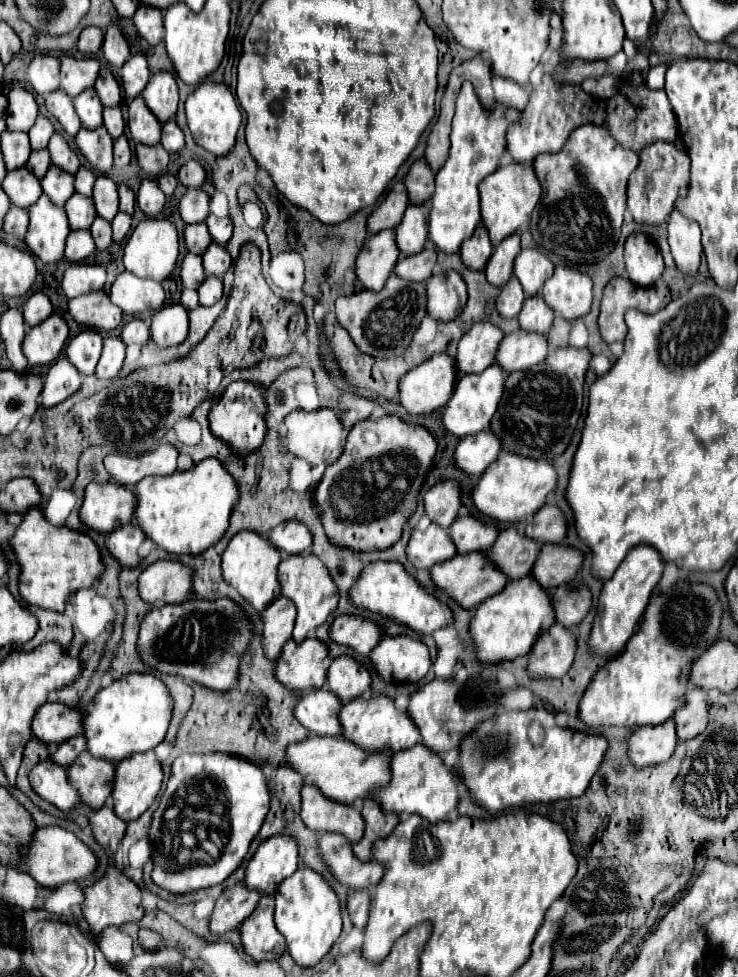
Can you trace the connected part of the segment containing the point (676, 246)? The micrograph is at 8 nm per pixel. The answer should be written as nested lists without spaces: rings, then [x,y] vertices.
[[[674,210],[668,218],[668,244],[676,268],[682,274],[696,274],[702,256],[698,224]]]

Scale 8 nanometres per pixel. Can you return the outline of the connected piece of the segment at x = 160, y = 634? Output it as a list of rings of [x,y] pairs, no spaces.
[[[228,598],[214,602],[188,600],[152,608],[140,622],[138,654],[142,662],[162,674],[198,682],[210,690],[228,690],[238,680],[238,662],[252,638],[252,624],[246,614]]]

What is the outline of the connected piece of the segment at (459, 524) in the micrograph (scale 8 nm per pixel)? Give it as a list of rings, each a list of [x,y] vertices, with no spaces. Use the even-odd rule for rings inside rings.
[[[466,514],[454,520],[448,528],[450,538],[454,540],[456,554],[470,554],[470,552],[486,552],[492,548],[498,530],[490,524],[482,524],[478,518]]]

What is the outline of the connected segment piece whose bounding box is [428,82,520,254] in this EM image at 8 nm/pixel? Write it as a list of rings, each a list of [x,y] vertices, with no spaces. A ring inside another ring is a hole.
[[[466,82],[462,86],[456,102],[456,116],[452,122],[450,154],[436,174],[436,190],[430,198],[428,240],[436,246],[436,250],[444,254],[456,254],[460,244],[474,234],[474,228],[480,222],[478,184],[498,168],[498,160],[506,152],[506,130],[518,118],[520,112],[508,110],[502,104],[496,104],[492,110],[484,110],[478,102],[478,96],[474,94],[472,84]]]

